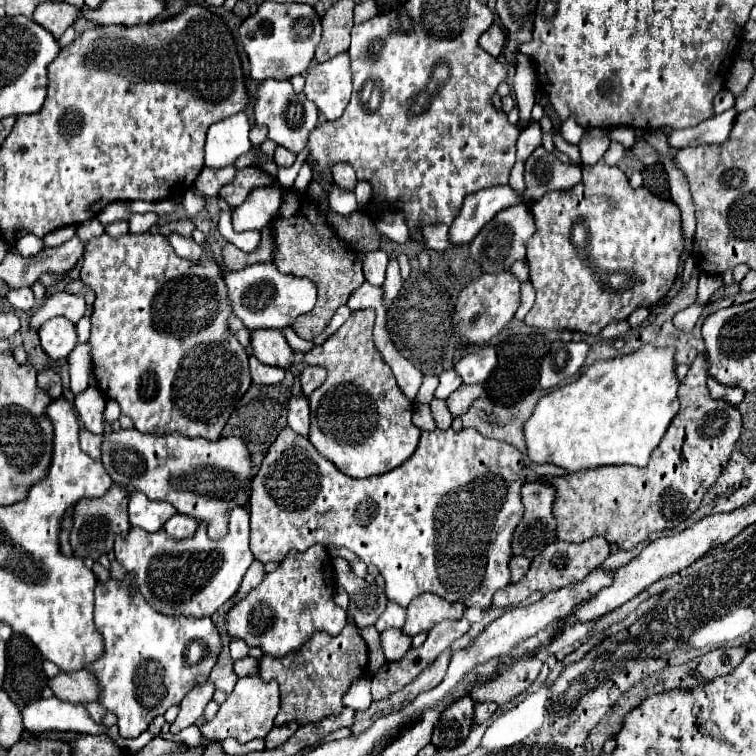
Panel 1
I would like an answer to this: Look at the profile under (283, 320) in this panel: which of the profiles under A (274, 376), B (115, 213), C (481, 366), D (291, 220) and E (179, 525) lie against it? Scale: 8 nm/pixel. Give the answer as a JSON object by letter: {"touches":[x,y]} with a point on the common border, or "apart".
{"A":"apart","B":"apart","C":"apart","D":{"touches":[300,277]},"E":"apart"}

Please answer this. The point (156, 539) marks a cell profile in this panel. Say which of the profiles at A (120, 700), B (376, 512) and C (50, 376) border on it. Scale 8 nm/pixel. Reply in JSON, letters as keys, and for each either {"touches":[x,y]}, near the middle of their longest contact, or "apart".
{"A":{"touches":[157,609]},"B":{"touches":[250,535]},"C":"apart"}

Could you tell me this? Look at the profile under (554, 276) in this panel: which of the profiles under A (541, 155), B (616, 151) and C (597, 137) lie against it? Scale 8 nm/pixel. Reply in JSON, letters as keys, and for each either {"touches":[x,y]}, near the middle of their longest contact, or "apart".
{"A":{"touches":[549,191]},"B":{"touches":[607,163]},"C":{"touches":[592,164]}}

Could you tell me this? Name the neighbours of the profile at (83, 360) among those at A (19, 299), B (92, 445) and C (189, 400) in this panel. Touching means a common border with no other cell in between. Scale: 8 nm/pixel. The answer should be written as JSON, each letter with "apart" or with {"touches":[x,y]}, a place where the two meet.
{"A":"apart","B":"apart","C":{"touches":[91,354]}}

